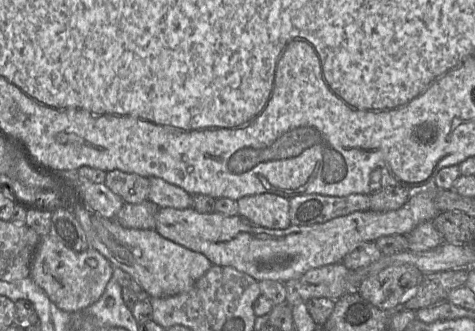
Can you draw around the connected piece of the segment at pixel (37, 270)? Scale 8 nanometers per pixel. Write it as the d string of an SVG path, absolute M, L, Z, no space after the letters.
M49 235L41 238L30 264L29 275L59 309L68 313L81 311L97 302L112 276L113 265L94 248L75 252Z

